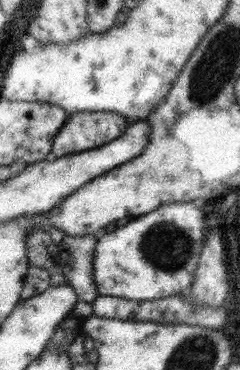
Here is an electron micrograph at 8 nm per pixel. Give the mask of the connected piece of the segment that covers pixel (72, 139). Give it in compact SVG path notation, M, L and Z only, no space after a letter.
M112 112L72 114L52 142L50 157L62 158L104 146L124 134L128 127L124 116Z

